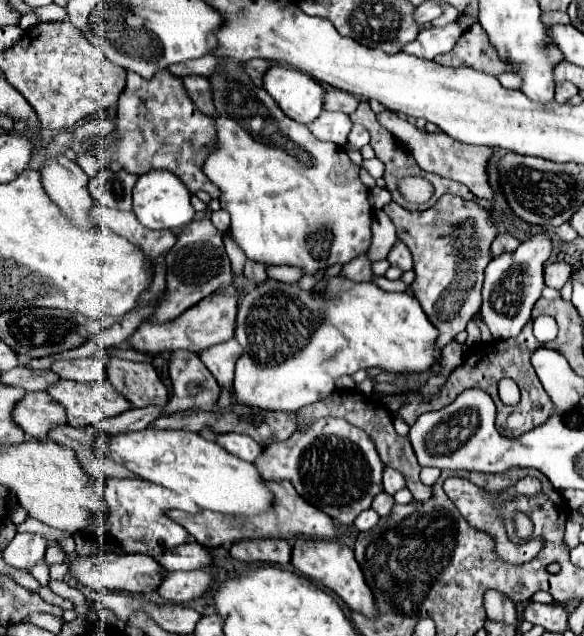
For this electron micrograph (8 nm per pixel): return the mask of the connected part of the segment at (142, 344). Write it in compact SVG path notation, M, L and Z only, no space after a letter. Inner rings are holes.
M222 285L214 295L208 295L206 299L184 311L172 323L144 321L128 341L134 349L144 353L160 353L160 351L176 351L176 349L188 349L192 353L200 353L202 349L208 349L216 343L234 337L236 315L238 315L238 291L234 285Z

